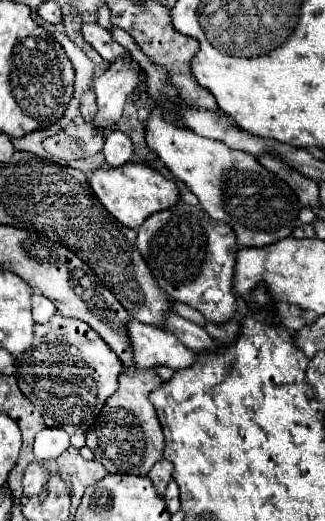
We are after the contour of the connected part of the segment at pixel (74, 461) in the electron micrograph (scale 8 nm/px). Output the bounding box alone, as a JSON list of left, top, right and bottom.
[48,446,106,500]

